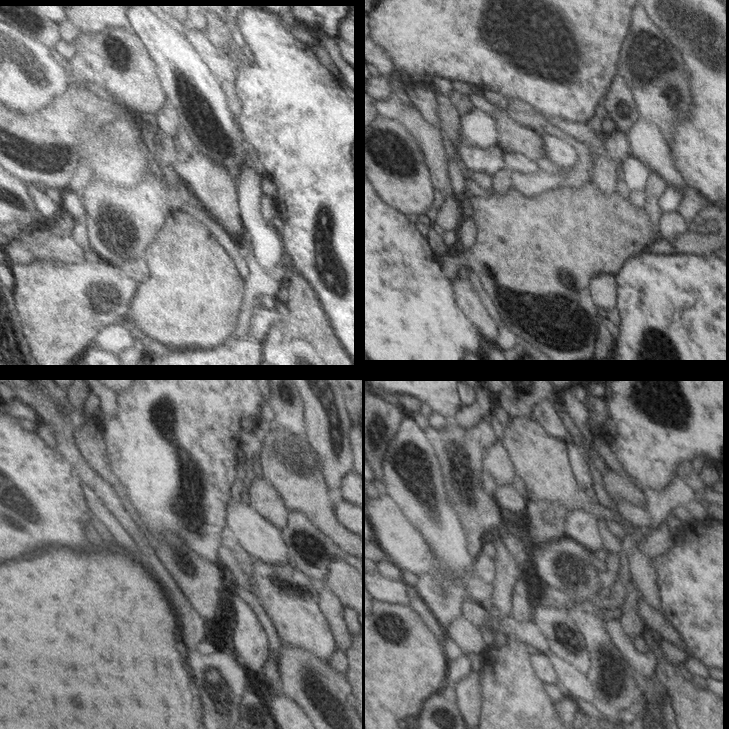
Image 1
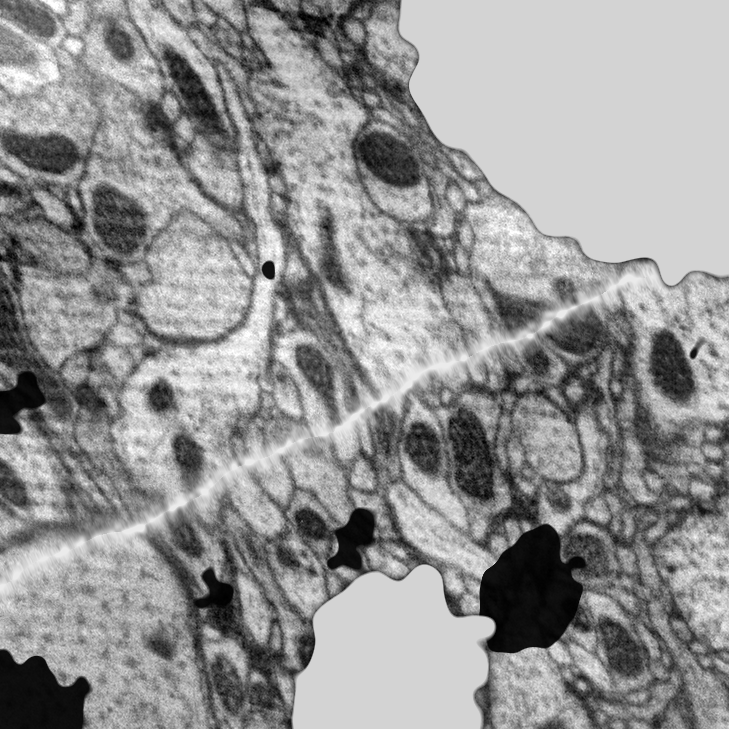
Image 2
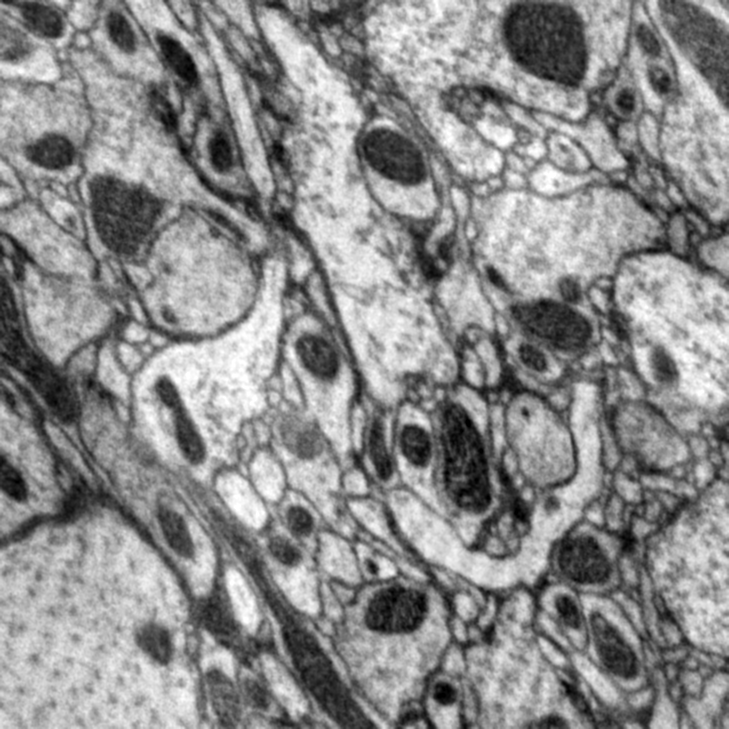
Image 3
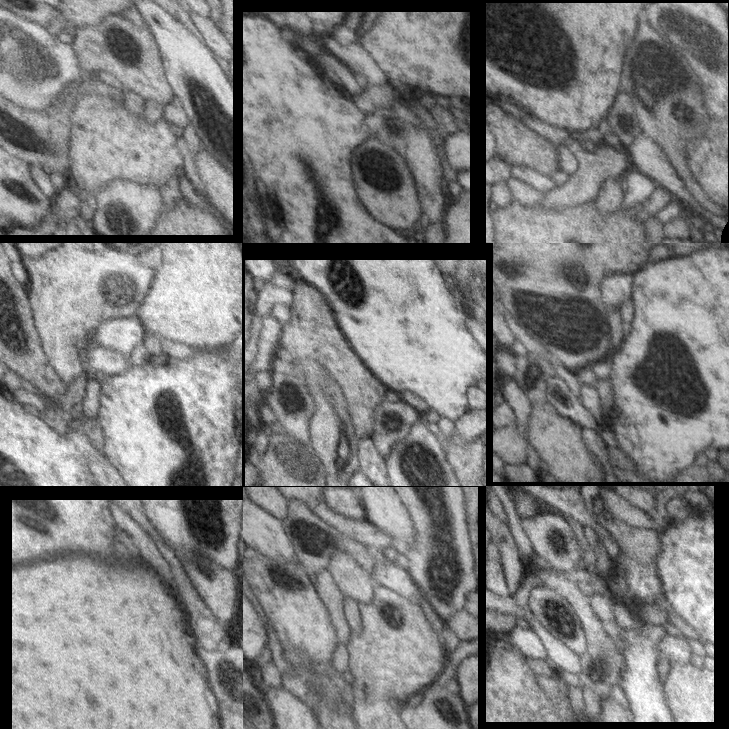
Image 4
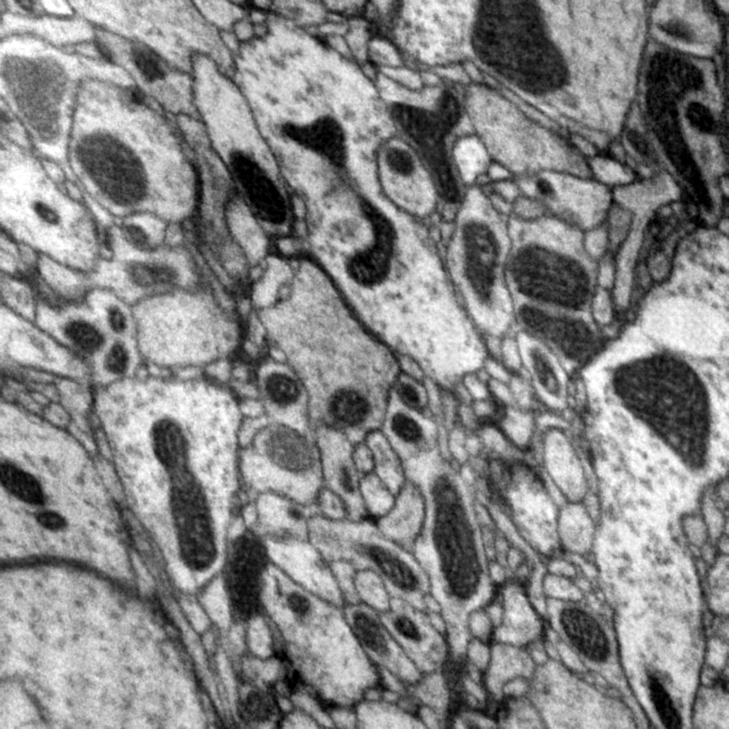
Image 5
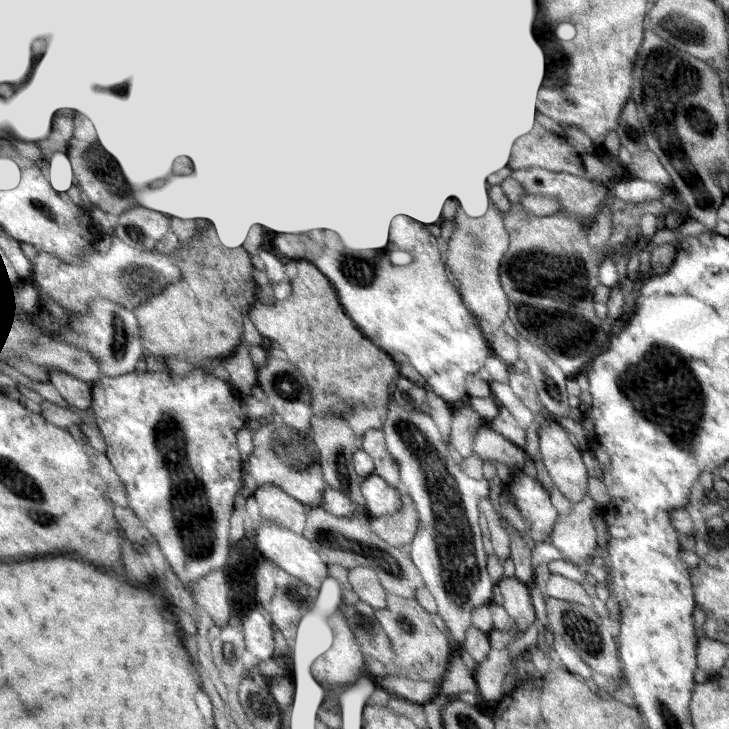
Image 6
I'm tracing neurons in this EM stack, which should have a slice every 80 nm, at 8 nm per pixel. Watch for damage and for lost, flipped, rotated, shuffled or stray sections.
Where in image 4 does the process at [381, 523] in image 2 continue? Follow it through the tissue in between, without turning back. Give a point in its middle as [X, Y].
[345, 500]

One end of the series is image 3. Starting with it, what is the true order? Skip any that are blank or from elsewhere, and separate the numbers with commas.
3, 2, 1, 4, 6, 5

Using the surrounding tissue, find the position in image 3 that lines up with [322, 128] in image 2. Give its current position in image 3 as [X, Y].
[328, 126]

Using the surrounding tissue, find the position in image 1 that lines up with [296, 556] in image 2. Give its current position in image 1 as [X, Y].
[287, 573]

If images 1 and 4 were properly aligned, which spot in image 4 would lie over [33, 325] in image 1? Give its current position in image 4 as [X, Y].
[43, 320]

